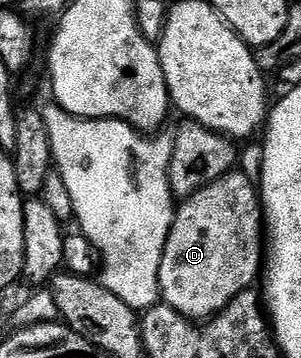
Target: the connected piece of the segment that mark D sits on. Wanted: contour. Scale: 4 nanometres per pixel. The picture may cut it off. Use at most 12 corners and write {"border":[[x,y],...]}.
{"border":[[238,171],[182,198],[159,295],[210,319],[260,280],[265,222]]}

